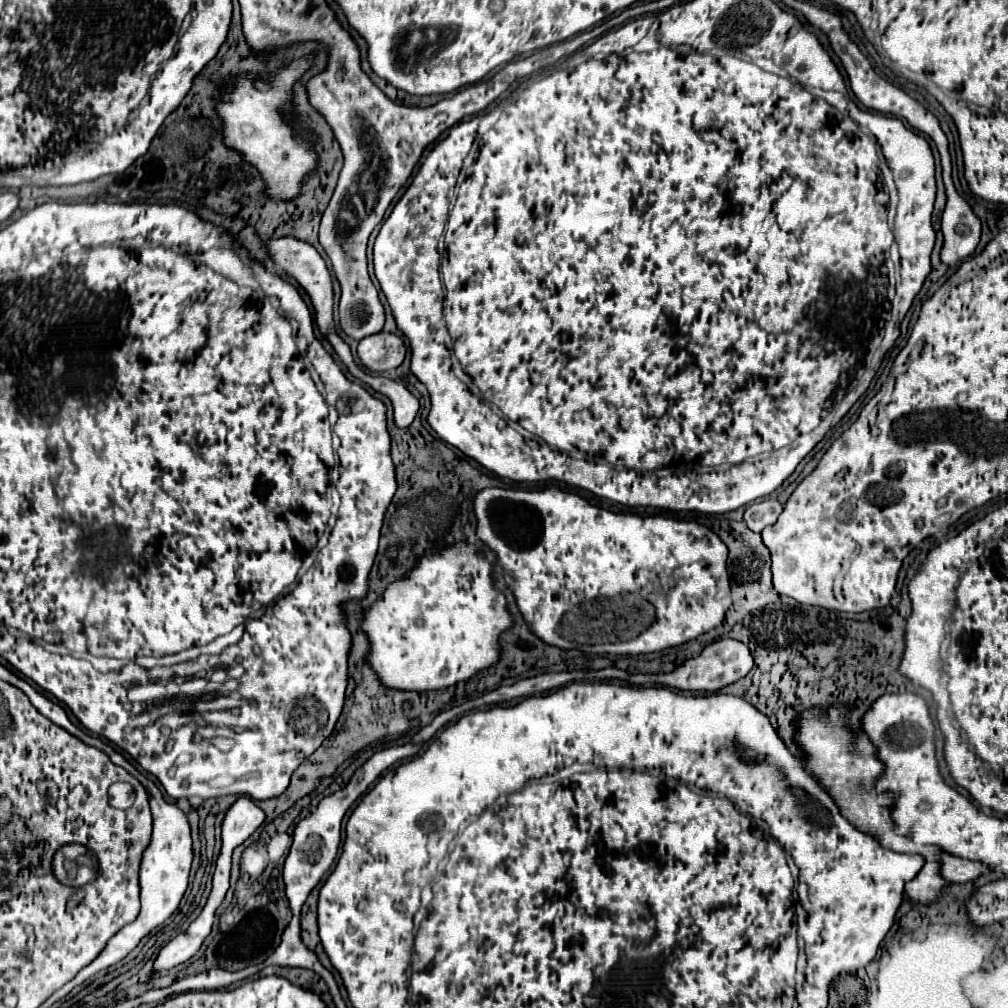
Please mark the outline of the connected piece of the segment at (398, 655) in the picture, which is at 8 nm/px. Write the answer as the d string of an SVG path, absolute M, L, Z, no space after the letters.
M455 543L443 551L425 555L403 581L391 583L383 599L375 601L363 619L363 631L371 641L371 665L381 683L403 691L429 691L467 681L479 669L499 661L499 635L511 627L511 615L505 609L505 595L493 587L493 567L479 549Z

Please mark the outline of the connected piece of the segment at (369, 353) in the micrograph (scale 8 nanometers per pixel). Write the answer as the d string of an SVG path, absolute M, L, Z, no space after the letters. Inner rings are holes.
M375 333L371 337L365 337L357 347L361 363L371 371L389 371L403 363L405 359L405 345L403 339L395 333Z

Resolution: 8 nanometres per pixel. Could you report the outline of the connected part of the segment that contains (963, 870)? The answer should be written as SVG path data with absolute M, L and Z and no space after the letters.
M941 853L939 857L941 857L943 879L949 881L949 883L967 883L967 881L973 881L979 875L989 871L981 863L973 863L973 861L967 861L967 859L957 859L957 857L951 857L947 853Z

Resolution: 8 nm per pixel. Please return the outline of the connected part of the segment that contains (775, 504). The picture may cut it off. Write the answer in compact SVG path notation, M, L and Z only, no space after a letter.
M769 497L769 499L763 499L763 501L755 501L753 505L749 505L745 509L745 523L747 523L747 527L751 531L761 533L763 527L767 527L767 525L777 521L781 511L783 511L783 505L775 497Z

